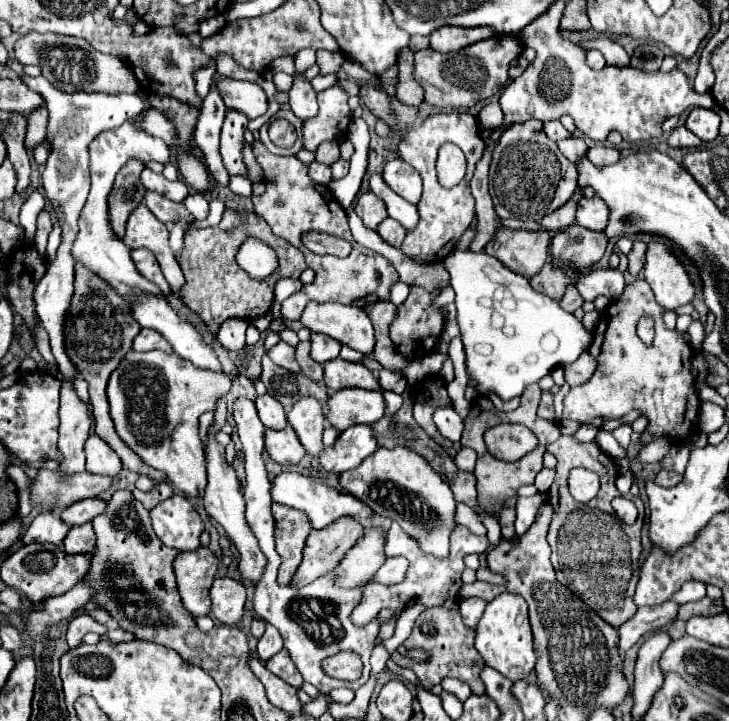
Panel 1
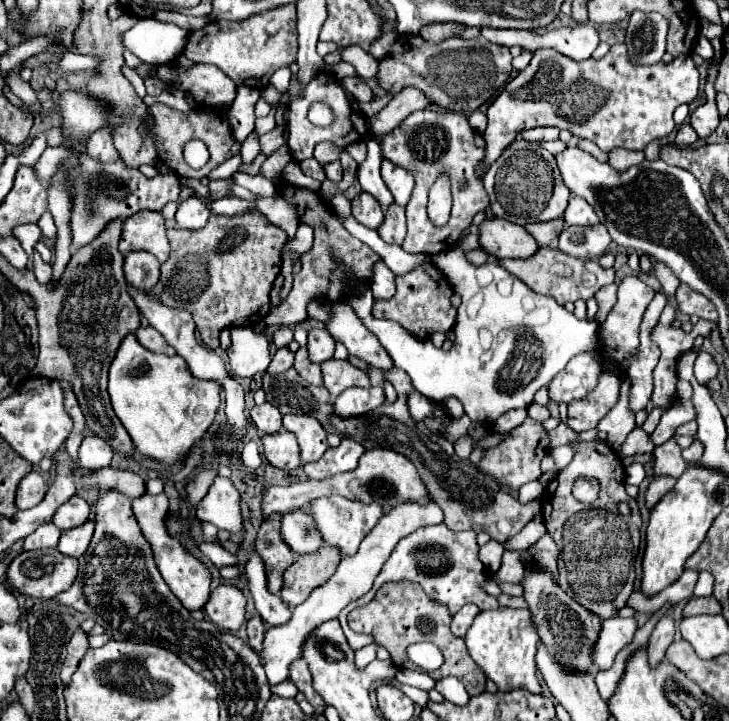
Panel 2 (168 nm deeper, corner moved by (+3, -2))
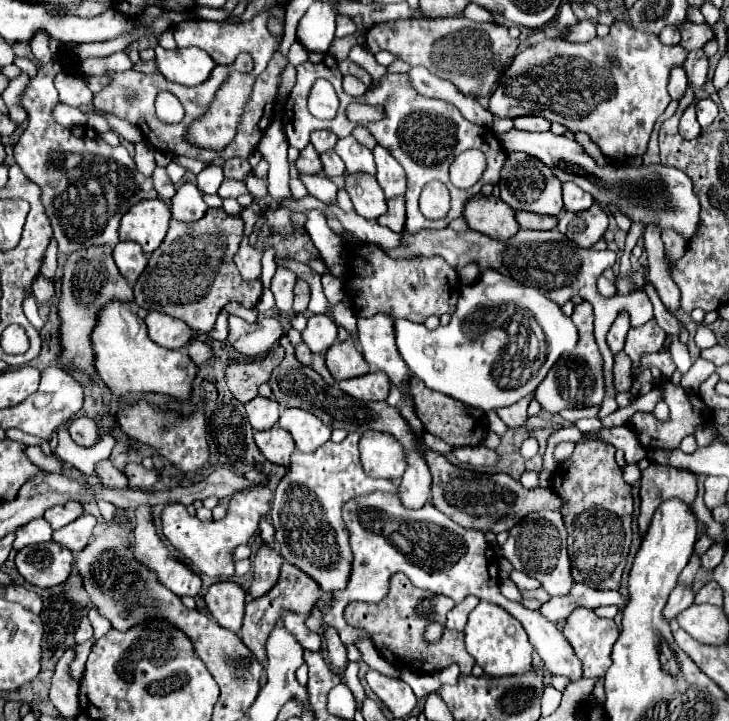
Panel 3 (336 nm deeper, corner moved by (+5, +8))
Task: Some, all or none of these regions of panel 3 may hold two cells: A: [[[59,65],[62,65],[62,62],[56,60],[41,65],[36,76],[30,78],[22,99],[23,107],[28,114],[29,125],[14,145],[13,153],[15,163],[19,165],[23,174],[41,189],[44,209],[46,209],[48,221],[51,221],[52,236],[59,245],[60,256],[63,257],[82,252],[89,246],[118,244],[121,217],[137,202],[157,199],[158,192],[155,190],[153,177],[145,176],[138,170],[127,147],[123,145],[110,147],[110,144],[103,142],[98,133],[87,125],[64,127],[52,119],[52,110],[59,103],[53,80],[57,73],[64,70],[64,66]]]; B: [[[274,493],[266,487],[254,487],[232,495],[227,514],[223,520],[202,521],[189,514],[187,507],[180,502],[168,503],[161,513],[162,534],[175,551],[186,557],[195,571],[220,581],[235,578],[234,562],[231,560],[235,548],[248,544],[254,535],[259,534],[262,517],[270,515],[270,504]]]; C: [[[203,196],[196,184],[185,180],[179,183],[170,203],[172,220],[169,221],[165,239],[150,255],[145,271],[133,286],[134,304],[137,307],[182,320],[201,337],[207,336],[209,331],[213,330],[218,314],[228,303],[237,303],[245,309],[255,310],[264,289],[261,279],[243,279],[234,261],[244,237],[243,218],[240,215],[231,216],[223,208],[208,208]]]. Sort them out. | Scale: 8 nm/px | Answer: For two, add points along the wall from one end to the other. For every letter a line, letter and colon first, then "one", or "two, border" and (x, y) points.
A: one
B: one
C: two, border (208, 208), (196, 222), (183, 222), (172, 219)

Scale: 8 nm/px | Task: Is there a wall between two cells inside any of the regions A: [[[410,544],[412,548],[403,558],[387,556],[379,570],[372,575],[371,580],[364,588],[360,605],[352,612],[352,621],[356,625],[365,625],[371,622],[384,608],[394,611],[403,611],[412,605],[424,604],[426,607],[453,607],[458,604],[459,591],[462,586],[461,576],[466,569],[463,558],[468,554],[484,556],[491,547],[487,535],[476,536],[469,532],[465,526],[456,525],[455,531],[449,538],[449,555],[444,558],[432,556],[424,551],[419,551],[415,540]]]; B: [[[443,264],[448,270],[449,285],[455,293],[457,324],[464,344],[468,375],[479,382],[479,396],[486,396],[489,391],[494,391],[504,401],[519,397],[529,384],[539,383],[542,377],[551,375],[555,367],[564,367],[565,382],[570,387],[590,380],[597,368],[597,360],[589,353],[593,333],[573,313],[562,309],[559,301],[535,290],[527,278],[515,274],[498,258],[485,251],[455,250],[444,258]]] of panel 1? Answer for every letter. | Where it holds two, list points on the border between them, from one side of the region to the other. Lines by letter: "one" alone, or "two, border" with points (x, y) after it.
A: two, border (403, 558), (408, 561), (408, 566), (401, 581), (392, 585), (369, 582)
B: two, border (588, 351), (584, 351), (564, 367)

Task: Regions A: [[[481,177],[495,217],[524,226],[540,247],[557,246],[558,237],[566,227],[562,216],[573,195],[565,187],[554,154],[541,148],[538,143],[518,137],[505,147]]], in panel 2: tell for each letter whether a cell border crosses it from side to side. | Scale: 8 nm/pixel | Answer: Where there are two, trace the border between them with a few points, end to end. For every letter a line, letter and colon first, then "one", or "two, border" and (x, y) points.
A: two, border (561, 218), (534, 221), (524, 226)

